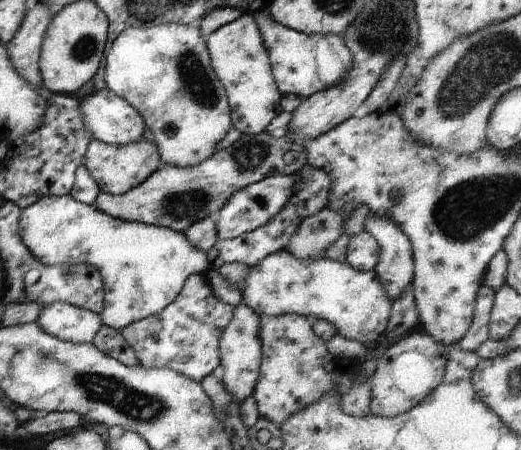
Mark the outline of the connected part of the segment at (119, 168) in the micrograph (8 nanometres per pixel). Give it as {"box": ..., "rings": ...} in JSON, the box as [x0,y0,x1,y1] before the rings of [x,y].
{"box":[83,138,161,195],"rings":[[[142,138],[125,145],[109,145],[92,139],[83,158],[83,165],[96,180],[102,193],[121,195],[142,184],[158,167],[161,158],[158,147]]]}

